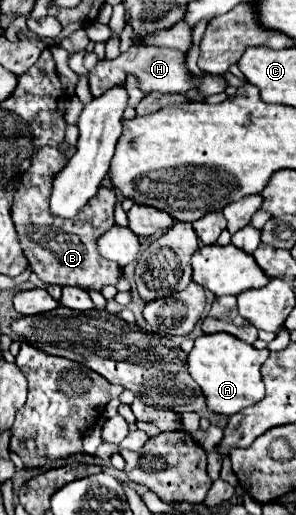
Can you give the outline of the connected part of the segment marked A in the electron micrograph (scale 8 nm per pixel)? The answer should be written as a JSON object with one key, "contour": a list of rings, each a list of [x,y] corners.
{"contour":[[[217,332],[217,334],[203,334],[195,340],[187,364],[189,364],[189,374],[207,396],[209,410],[219,412],[223,416],[231,416],[259,402],[265,396],[259,368],[267,360],[267,356],[269,356],[267,348],[257,350],[251,344],[245,344],[227,332]]]}

